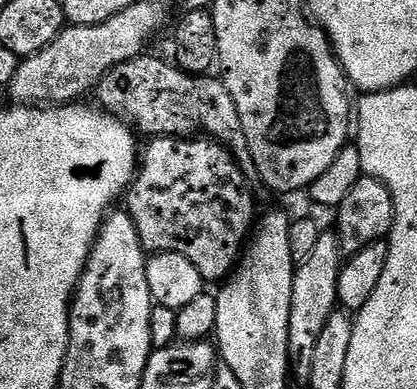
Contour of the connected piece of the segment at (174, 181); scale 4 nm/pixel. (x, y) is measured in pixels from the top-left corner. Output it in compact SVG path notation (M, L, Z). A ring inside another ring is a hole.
M156 136L149 142L152 143L145 150L143 147L136 177L132 179L132 184L126 191L126 209L134 220L134 228L138 228L138 240L142 240L142 248L149 255L161 254L162 252L178 252L178 256L186 256L186 260L190 260L190 264L194 264L194 268L198 268L201 274L205 276L220 274L224 269L228 272L235 270L242 257L242 251L245 249L250 235L253 233L254 219L257 217L257 214L256 202L252 199L253 187L250 185L248 179L244 177L242 168L236 163L234 156L225 146L220 145L219 142L205 140L200 136Z

